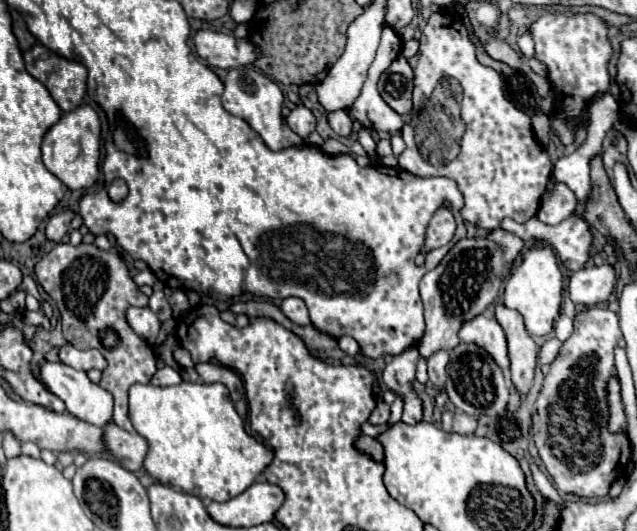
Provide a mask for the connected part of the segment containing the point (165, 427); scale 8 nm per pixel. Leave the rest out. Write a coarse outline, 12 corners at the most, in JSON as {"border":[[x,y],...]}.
{"border":[[134,384],[144,468],[202,500],[254,484],[272,452],[224,384]]}

